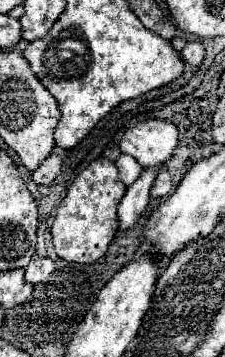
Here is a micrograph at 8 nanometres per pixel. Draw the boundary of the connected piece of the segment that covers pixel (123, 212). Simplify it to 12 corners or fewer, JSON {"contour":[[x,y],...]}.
{"contour":[[160,166],[146,168],[118,204],[118,234],[134,228]]}

